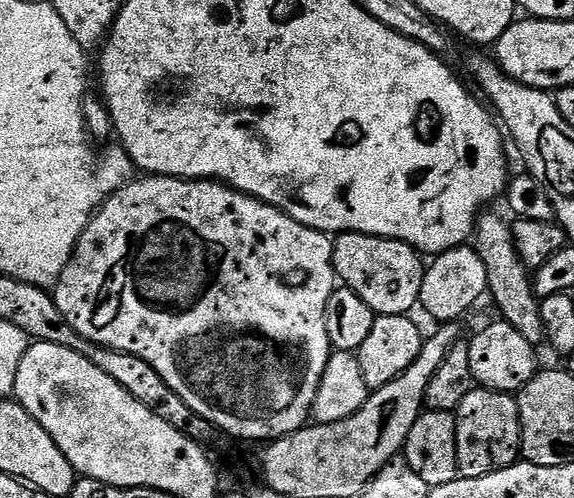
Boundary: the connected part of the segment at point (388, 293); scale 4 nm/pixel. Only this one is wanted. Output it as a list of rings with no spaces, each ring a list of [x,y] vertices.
[[[347,231],[333,239],[333,269],[338,280],[359,293],[376,316],[409,315],[412,307],[420,304],[426,269],[421,259],[414,247],[398,239],[364,235],[358,231]]]

